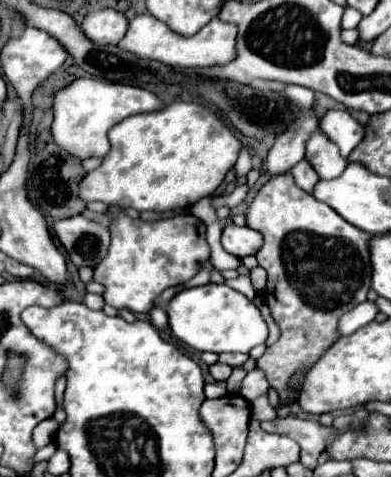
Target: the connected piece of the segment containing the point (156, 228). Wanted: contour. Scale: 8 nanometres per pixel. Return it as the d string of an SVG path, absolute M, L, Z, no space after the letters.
M121 214L111 224L109 254L95 268L95 282L105 286L105 304L131 312L149 312L165 288L191 280L205 260L209 260L209 246L205 242L205 224L199 218L187 214L143 222Z

